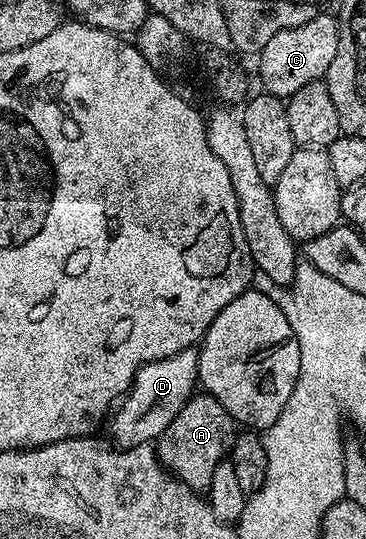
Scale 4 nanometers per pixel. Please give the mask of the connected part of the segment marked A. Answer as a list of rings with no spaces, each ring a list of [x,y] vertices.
[[[193,395],[174,415],[174,423],[155,442],[156,456],[171,476],[193,491],[207,491],[210,479],[214,479],[214,467],[232,452],[238,432],[237,422],[218,403],[218,399],[207,395]]]

